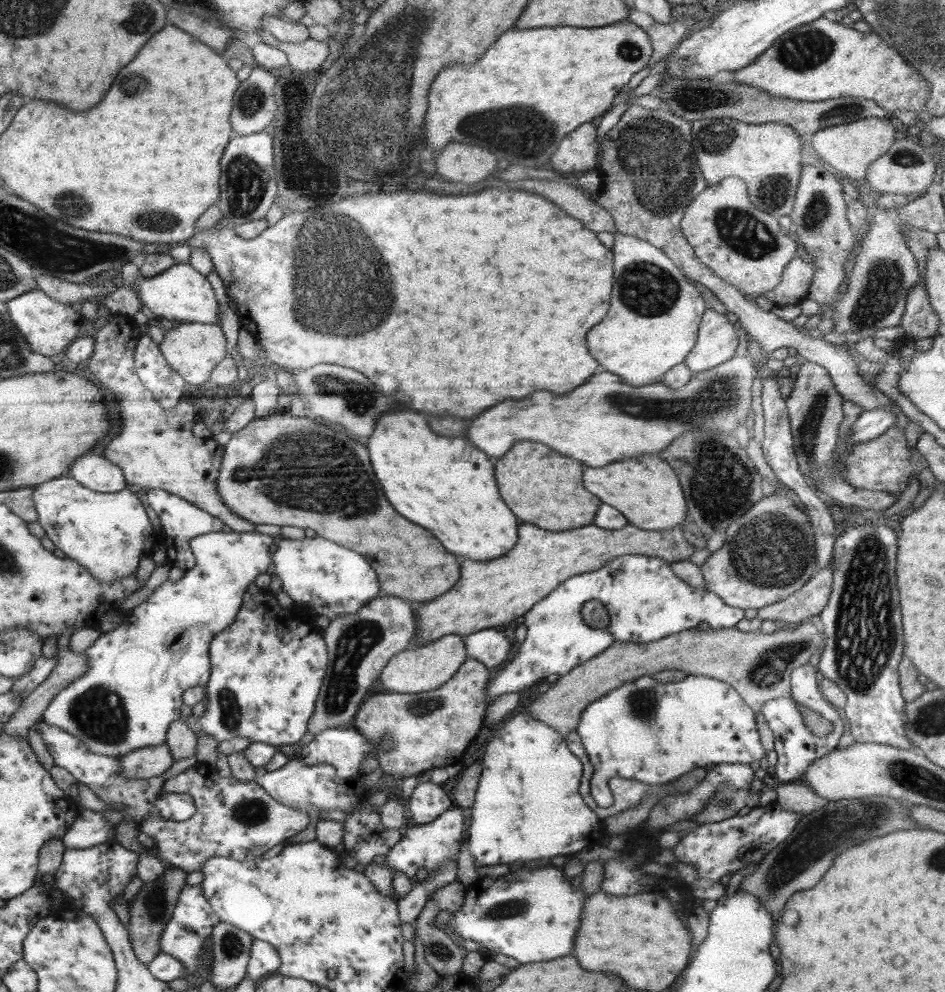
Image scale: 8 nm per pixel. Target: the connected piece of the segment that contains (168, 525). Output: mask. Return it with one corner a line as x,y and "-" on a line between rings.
147,489
146,500
152,510
156,511
158,518
162,524
164,534
166,534
167,544
167,560
171,566
178,566
184,571
190,570
195,565
195,556
190,548
192,538
209,533
222,531
225,528
224,522
219,518
208,514
205,510
193,506
188,501
167,493
162,489

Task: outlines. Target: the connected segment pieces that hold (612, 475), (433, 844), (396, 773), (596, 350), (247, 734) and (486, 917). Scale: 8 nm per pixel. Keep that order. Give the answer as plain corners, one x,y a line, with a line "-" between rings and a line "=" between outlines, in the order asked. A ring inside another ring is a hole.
654,454
628,458
604,468
586,468
584,488
596,494
604,504
614,506
630,524
642,530
668,530
681,526
687,519
687,504
679,478
662,458
=
450,806
439,818
433,822
420,825
418,827
407,826
407,831
388,853
386,853
386,866
373,865
372,863
364,866
364,875
368,877
368,881
376,887
376,891
382,896
389,896
397,901
392,884
392,875
394,872
404,872
404,876
410,881
416,879
416,874
420,868
426,870
427,875
437,872
443,862
447,862
447,858
456,858
460,854
460,846
464,842
464,814
463,809
458,806
=
472,657
462,663
457,673
442,686
436,687
428,692
416,694
402,693
378,693
367,698
361,703
355,714
354,728
358,729
366,739
374,746
375,756
378,763
386,774
392,774
398,783
407,777
422,774
428,770
445,768
461,763
470,744
477,738
483,726
483,719
487,707
487,688
491,679
488,667
-
390,735
392,748
390,751
382,749
382,737
=
616,231
614,234
614,288
610,310
604,320
594,326
588,336
590,354
612,374
624,378
623,382
630,386
644,386
662,383
664,374
673,366
685,362
685,358
696,344
701,318
706,306
701,293
690,284
690,281
671,258
664,254
659,247
644,239
=
260,588
255,594
246,591
234,622
215,634
210,642
209,661
211,671
206,684
208,704
204,715
195,719
191,714
185,720
196,736
205,732
218,743
243,736
252,743
267,743
278,748
300,742
307,732
328,664
328,649
320,627
313,625
311,620
293,621
292,615
284,612
276,596
267,589
=
562,866
510,871
496,879
479,878
467,889
462,909
449,912
451,919
440,929
446,934
452,931
461,938
466,952
472,948
479,950
486,961
497,954
514,958
519,964
568,956
574,948
580,912
587,897
582,887
570,883
564,877

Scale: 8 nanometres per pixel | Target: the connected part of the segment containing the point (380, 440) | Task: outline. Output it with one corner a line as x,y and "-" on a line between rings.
400,408
378,418
368,450
376,478
394,510
428,528
448,552
482,562
504,557
514,548
518,518
498,494
492,462
470,440
438,436
420,414

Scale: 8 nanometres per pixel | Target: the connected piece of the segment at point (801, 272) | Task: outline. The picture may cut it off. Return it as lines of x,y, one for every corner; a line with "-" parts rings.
796,256
784,267
780,284
763,296
775,306
796,305
805,301
816,274
814,263
806,263

